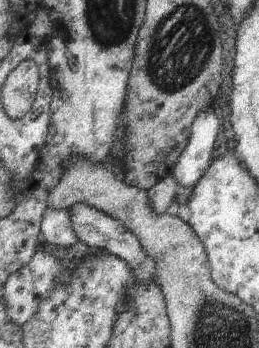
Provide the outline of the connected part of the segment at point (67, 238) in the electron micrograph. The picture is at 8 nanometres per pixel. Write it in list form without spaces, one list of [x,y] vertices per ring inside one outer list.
[[[47,208],[42,220],[42,234],[44,240],[57,244],[57,246],[68,247],[77,242],[78,238],[72,228],[69,228],[68,210],[53,210]]]

